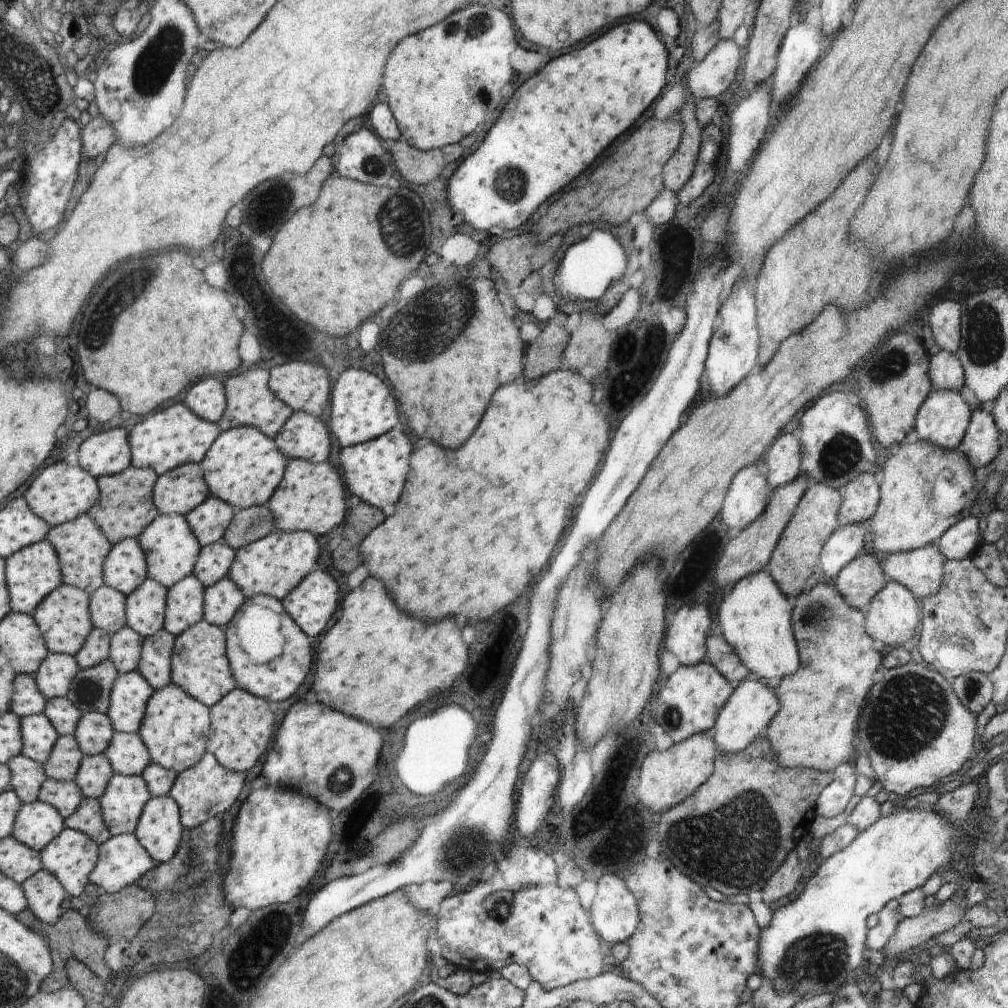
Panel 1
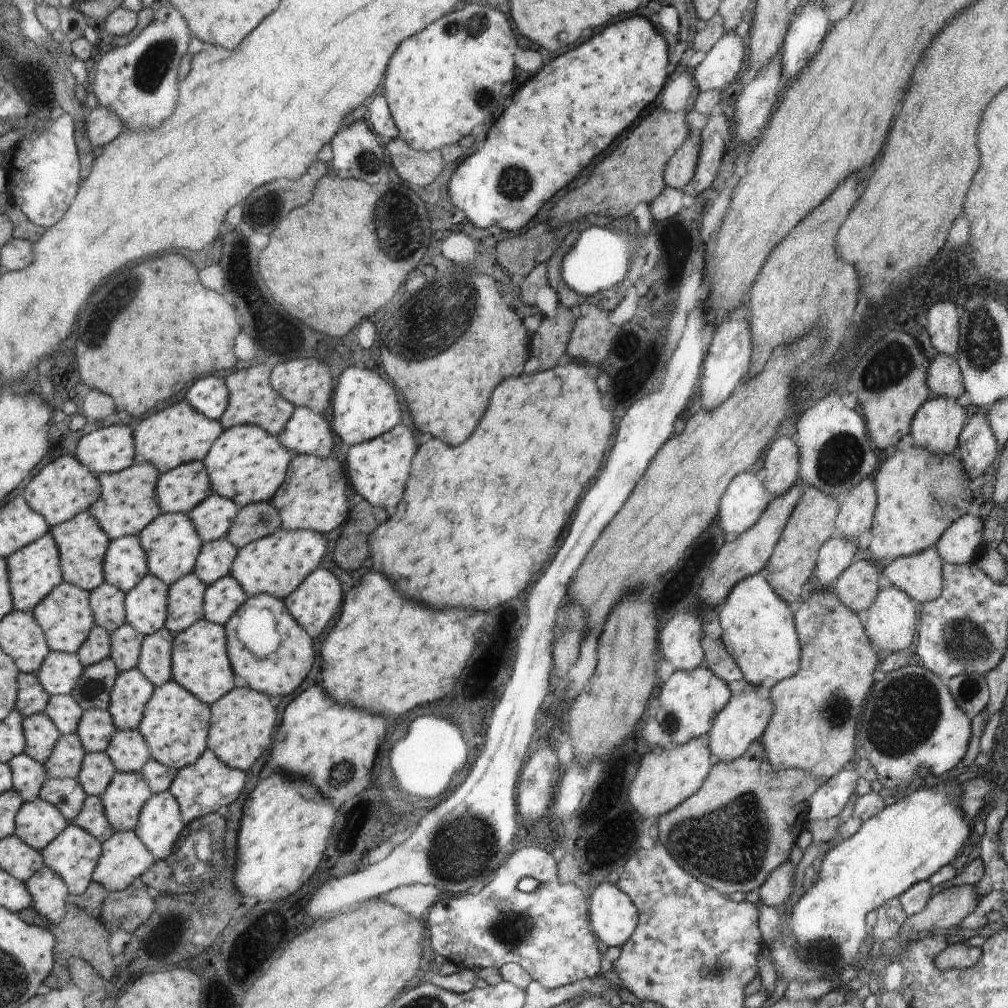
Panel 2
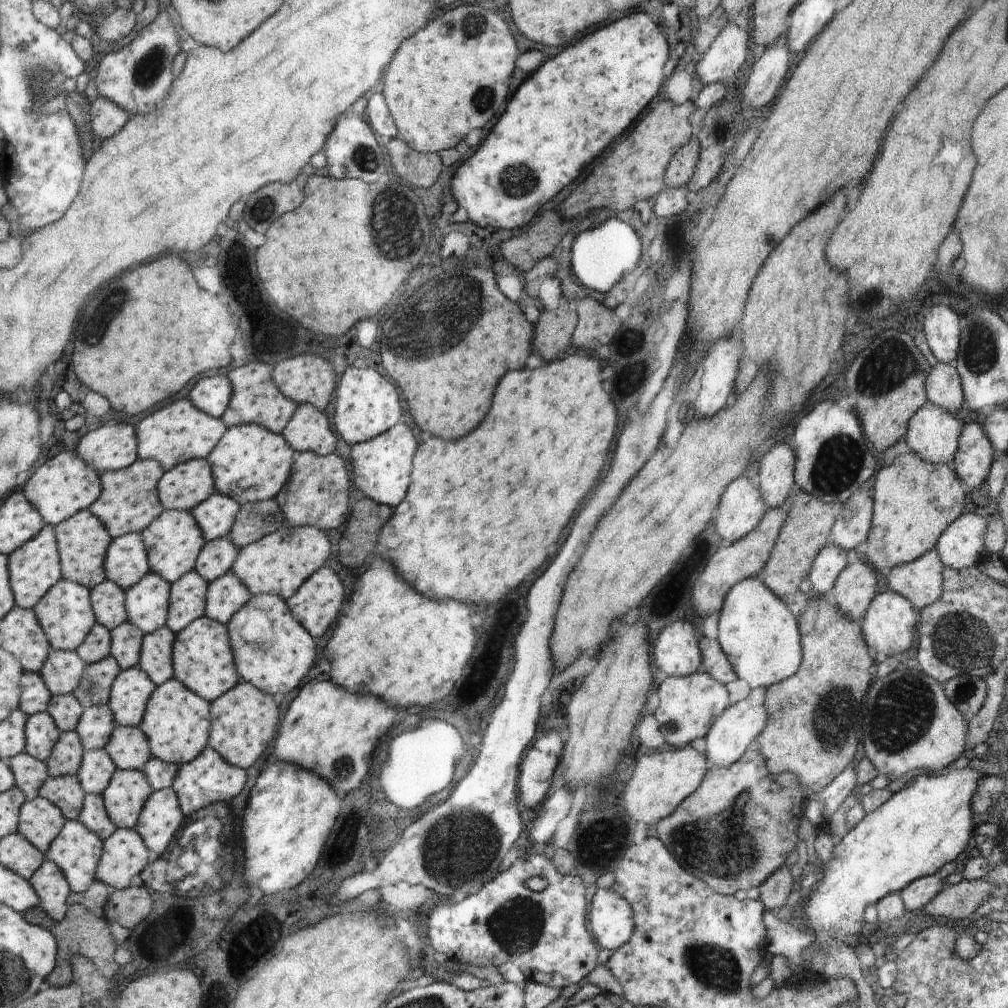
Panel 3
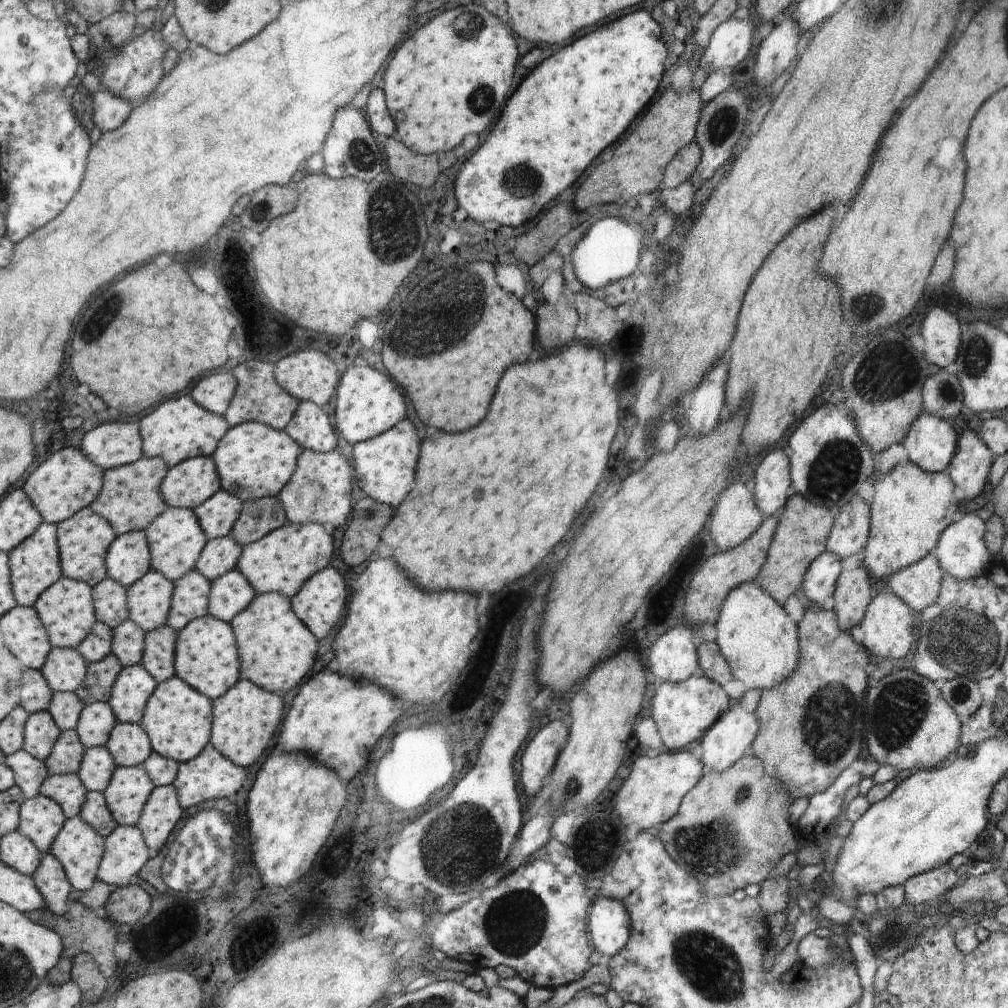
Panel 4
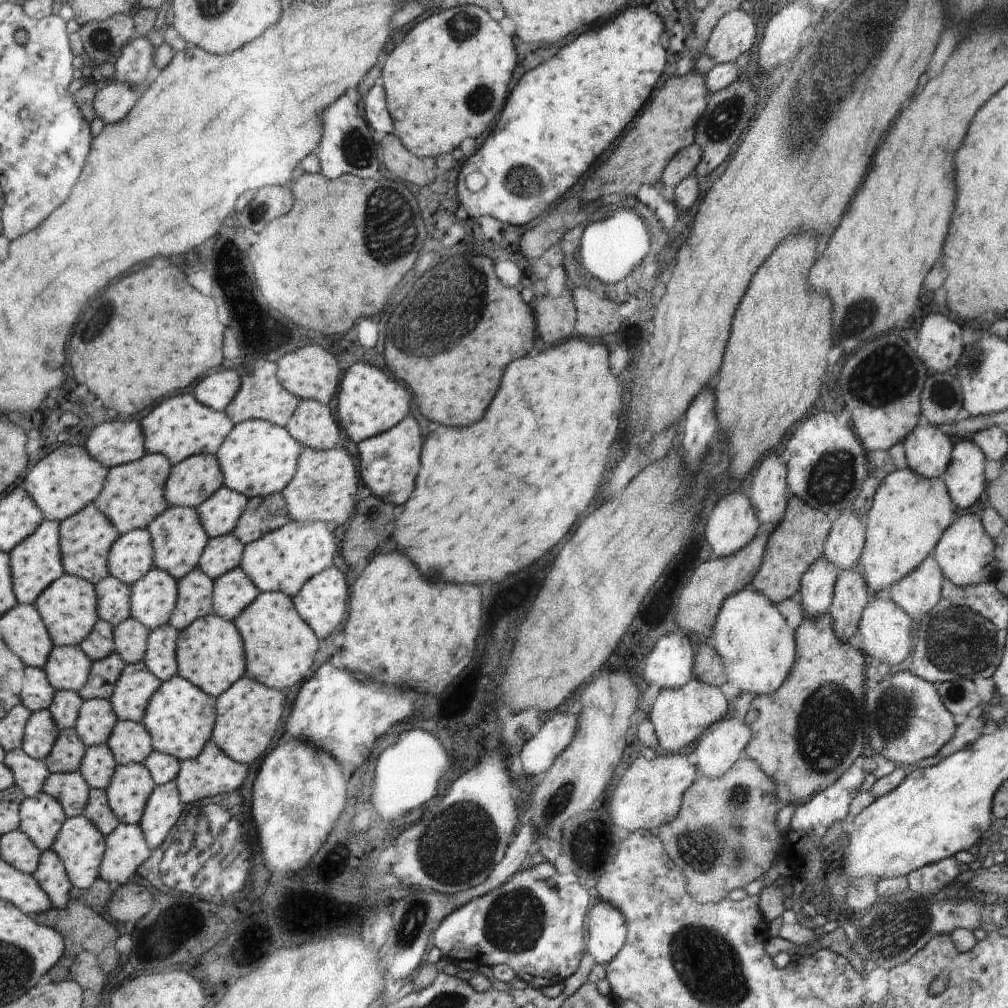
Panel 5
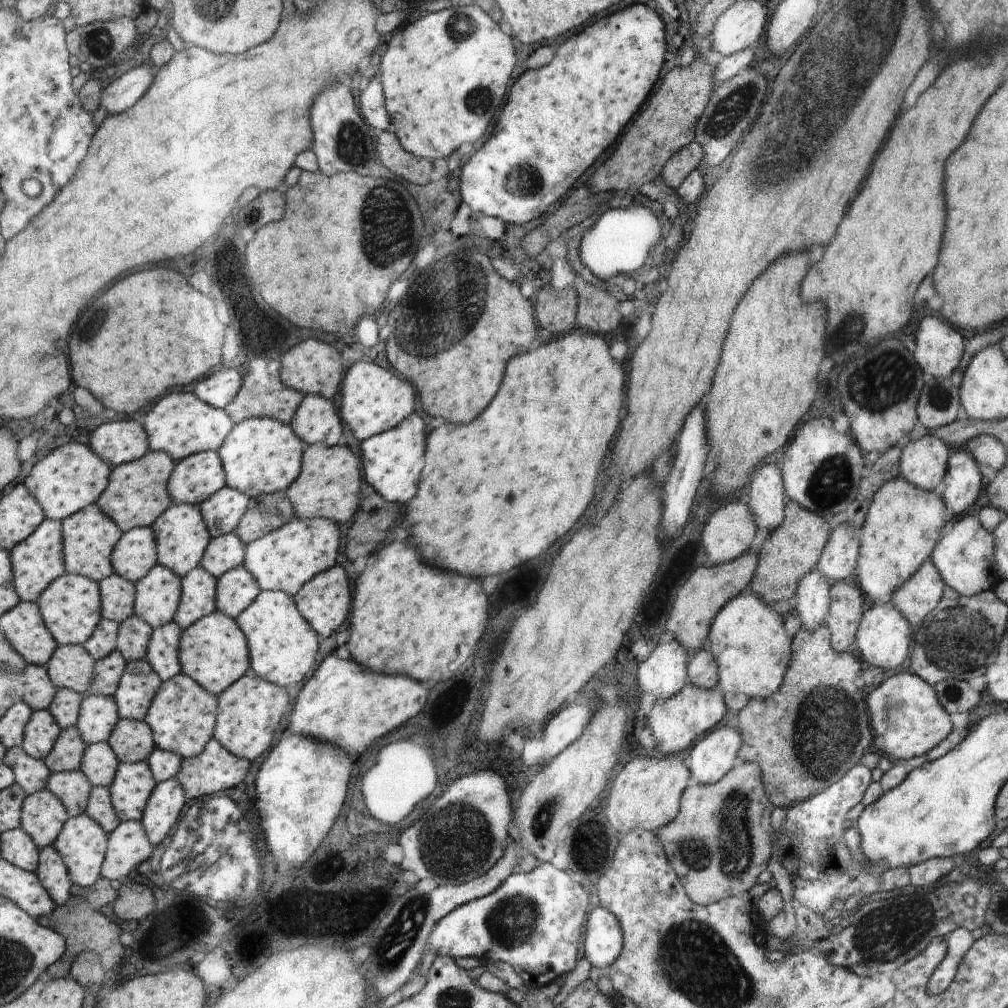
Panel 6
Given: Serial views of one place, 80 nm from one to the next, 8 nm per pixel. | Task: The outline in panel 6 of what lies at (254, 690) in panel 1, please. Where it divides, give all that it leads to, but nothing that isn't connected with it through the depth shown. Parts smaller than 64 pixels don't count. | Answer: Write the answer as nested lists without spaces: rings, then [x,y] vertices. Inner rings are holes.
[[[262,591],[262,598],[258,598],[258,602],[254,602],[254,606],[250,606],[250,610],[236,621],[248,639],[252,656],[250,672],[282,686],[308,679],[318,652],[318,633],[302,618],[291,595],[282,591]]]

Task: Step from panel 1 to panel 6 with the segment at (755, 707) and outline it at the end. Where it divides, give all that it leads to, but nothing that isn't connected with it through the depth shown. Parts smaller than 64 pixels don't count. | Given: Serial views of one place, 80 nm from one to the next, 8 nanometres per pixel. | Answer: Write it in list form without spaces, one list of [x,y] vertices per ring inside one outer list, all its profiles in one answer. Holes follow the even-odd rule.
[[[735,727],[711,730],[696,746],[685,753],[685,761],[698,783],[715,783],[737,763],[743,736]]]

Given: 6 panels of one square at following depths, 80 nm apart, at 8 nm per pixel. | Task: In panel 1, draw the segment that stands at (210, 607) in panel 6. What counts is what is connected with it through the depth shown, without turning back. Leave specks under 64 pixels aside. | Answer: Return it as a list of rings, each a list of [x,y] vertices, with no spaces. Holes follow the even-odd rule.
[[[193,574],[184,577],[168,588],[168,612],[165,613],[165,629],[178,636],[202,620],[202,597],[205,586]]]

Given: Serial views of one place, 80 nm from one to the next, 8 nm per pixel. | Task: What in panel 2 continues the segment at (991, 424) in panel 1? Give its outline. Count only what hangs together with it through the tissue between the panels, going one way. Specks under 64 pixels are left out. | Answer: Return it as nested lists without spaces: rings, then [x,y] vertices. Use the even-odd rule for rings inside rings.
[[[975,410],[965,429],[961,432],[962,444],[957,450],[958,456],[970,478],[978,478],[988,470],[996,460],[996,437],[987,414]]]

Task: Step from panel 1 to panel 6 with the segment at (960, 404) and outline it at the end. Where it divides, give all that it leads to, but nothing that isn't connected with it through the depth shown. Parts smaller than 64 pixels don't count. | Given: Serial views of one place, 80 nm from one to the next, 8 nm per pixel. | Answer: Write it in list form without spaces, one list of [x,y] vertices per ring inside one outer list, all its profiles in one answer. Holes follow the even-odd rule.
[[[919,433],[903,446],[900,475],[913,485],[933,491],[942,482],[942,470],[947,472],[948,445],[942,439]]]

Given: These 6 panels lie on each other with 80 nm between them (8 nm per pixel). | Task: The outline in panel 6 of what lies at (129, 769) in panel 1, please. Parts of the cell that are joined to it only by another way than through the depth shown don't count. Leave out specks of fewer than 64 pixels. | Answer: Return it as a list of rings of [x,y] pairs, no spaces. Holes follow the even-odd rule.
[[[120,719],[109,743],[122,763],[148,761],[158,747],[153,727],[138,719]]]

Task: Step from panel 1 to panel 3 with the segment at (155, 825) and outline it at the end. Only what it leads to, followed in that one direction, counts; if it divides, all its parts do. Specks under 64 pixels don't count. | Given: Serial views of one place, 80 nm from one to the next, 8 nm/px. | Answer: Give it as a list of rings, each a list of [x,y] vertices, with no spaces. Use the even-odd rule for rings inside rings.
[[[171,787],[155,791],[146,803],[145,812],[137,829],[145,838],[150,850],[162,856],[174,838],[174,830],[180,828],[184,816],[175,790]]]

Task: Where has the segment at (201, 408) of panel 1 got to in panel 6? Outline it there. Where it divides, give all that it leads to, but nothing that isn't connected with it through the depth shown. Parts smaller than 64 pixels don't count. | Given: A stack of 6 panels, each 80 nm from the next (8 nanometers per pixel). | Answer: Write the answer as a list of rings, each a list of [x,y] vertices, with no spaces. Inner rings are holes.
[[[232,366],[232,370],[216,370],[210,378],[202,378],[196,386],[196,395],[202,402],[210,406],[225,409],[230,401],[238,394],[243,383],[241,369]]]

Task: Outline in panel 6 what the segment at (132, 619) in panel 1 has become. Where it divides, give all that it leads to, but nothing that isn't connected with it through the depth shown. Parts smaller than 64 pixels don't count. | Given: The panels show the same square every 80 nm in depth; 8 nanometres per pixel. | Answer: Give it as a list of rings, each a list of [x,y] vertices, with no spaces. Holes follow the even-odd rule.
[[[158,563],[137,583],[135,614],[145,618],[155,629],[168,625],[181,602],[181,582],[174,571]]]

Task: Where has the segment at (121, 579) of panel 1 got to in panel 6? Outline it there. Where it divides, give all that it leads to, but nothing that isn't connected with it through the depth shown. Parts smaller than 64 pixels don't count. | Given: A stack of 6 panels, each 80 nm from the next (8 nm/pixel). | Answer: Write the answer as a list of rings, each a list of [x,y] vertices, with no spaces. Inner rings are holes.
[[[136,527],[125,533],[113,554],[116,573],[139,583],[159,563],[157,531]]]

